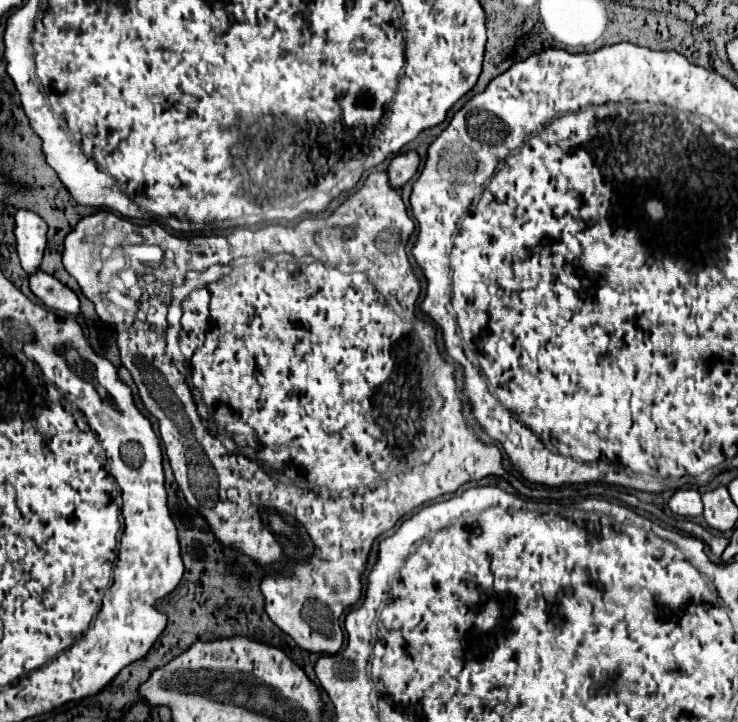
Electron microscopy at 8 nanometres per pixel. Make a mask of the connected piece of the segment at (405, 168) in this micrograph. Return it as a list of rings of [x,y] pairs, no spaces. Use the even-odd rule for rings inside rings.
[[[407,152],[407,154],[397,154],[387,170],[389,176],[389,184],[397,190],[401,188],[407,180],[411,180],[411,176],[417,172],[419,166],[419,156],[415,152]]]

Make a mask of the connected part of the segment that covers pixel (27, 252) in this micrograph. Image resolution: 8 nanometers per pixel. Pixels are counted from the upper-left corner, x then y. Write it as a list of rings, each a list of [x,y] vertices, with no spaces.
[[[19,210],[15,214],[17,254],[23,270],[29,276],[33,276],[39,270],[45,250],[45,234],[47,234],[47,224],[35,212]]]

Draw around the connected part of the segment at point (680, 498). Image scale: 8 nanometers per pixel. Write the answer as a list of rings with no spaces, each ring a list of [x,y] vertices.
[[[677,490],[671,500],[669,500],[669,508],[673,510],[673,514],[679,516],[699,516],[703,512],[703,504],[701,504],[701,494],[697,490]]]

